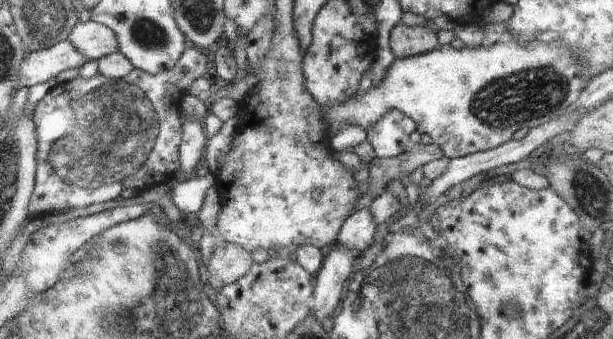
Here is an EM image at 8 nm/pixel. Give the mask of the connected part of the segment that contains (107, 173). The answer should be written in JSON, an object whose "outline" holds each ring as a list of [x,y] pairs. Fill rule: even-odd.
{"outline":[[[185,48],[182,55],[178,58],[176,65],[172,69],[163,71],[162,73],[151,74],[134,68],[127,76],[120,79],[111,80],[100,73],[88,79],[76,77],[75,79],[59,83],[54,86],[40,101],[36,104],[34,111],[34,123],[36,123],[37,137],[37,154],[35,169],[34,191],[30,196],[29,217],[38,218],[42,215],[50,215],[54,212],[66,211],[66,209],[74,209],[79,207],[88,207],[88,205],[100,205],[103,201],[112,201],[124,189],[134,189],[137,193],[145,191],[159,183],[170,182],[176,171],[181,168],[179,160],[179,145],[182,139],[182,124],[180,119],[181,99],[188,92],[188,87],[196,81],[196,79],[206,75],[207,54],[198,48]]]}

